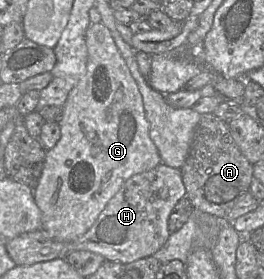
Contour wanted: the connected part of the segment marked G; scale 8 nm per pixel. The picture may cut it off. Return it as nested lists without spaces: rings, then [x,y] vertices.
[[[102,23],[90,24],[85,33],[85,42],[88,58],[84,73],[75,87],[69,92],[67,100],[62,107],[62,116],[58,122],[60,126],[60,139],[53,148],[46,151],[41,176],[36,187],[33,189],[33,197],[42,218],[42,226],[39,230],[43,230],[49,237],[59,242],[70,242],[84,235],[92,227],[99,214],[111,198],[120,190],[125,181],[133,175],[149,171],[162,163],[158,149],[149,135],[149,122],[146,118],[142,95],[109,29]]]

